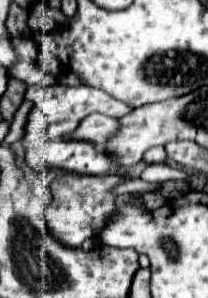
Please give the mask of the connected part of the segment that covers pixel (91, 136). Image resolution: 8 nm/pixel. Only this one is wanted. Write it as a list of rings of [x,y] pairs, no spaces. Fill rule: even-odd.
[[[93,114],[87,116],[73,134],[63,136],[65,140],[87,140],[91,144],[97,144],[97,148],[103,148],[105,144],[105,136],[109,136],[109,132],[117,126],[117,120],[101,116],[101,114]]]

